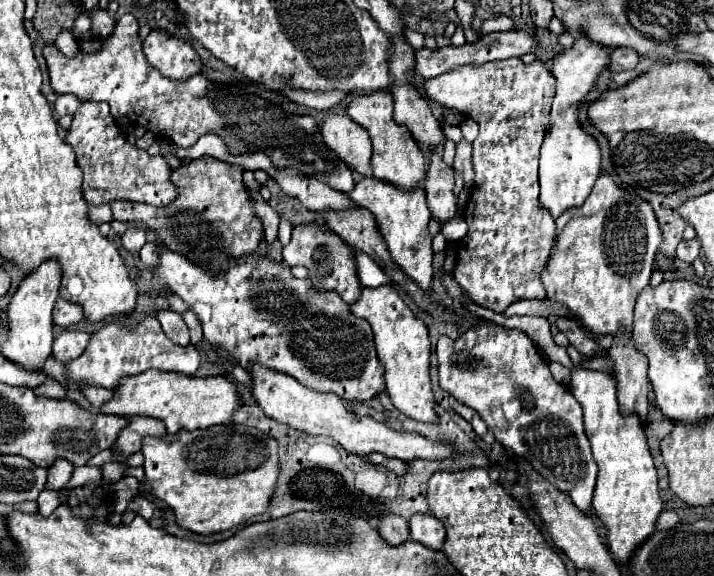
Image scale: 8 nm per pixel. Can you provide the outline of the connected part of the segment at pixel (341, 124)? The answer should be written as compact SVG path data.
M329 113L323 119L321 135L327 147L331 147L335 155L339 155L339 159L343 159L355 171L371 177L371 169L367 167L371 159L371 141L367 131L359 123L355 123L347 115Z

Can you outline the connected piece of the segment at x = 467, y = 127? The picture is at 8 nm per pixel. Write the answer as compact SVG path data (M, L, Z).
M463 119L463 123L459 125L461 127L461 131L463 131L463 137L467 139L467 141L475 141L475 137L477 137L477 123L473 121L473 119Z

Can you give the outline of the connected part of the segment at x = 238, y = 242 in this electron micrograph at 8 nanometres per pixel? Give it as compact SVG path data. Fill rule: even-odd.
M199 157L187 163L187 167L177 167L171 175L171 181L179 187L179 199L171 203L171 207L151 207L145 203L131 203L131 201L111 201L113 219L117 221L141 221L145 227L157 231L159 243L167 243L167 247L175 253L187 255L187 259L195 259L195 263L207 263L207 267L219 267L223 263L223 257L243 257L257 249L261 237L263 237L263 225L253 215L249 195L243 185L243 169L237 165L223 163L213 157Z

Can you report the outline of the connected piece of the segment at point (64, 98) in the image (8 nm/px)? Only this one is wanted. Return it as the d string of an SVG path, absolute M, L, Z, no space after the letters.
M59 95L55 101L57 115L75 115L77 107L81 105L81 99L75 95Z

